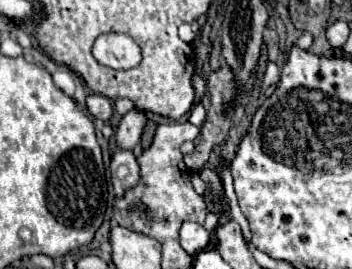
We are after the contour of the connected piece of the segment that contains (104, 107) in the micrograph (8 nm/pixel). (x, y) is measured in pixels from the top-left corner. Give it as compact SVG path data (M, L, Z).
M90 94L86 98L86 106L94 118L100 118L104 122L110 120L110 116L112 116L112 100L108 100L102 94Z

